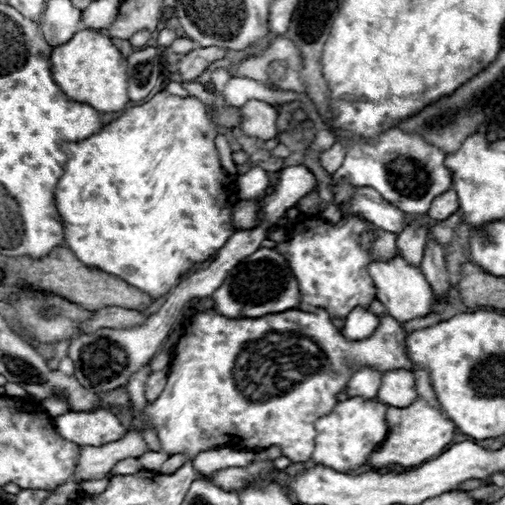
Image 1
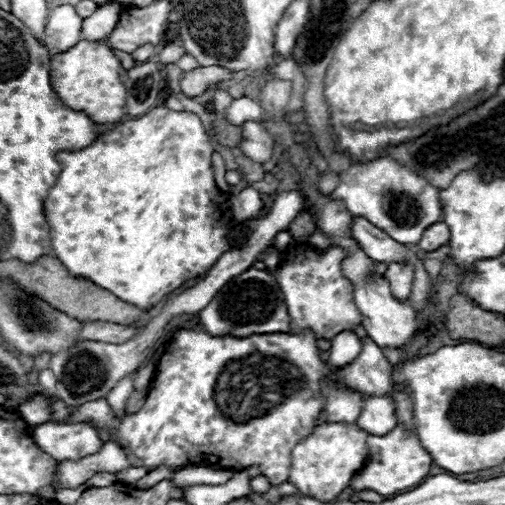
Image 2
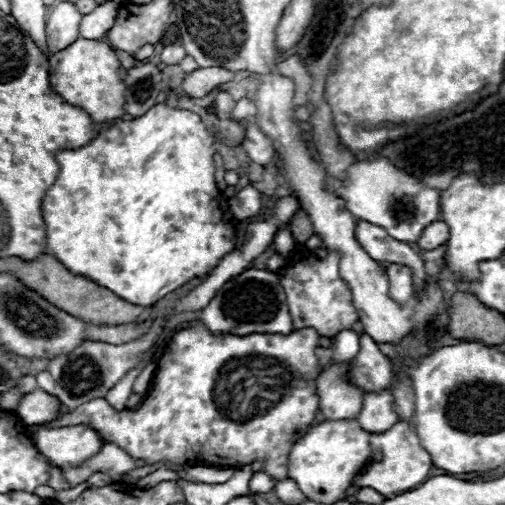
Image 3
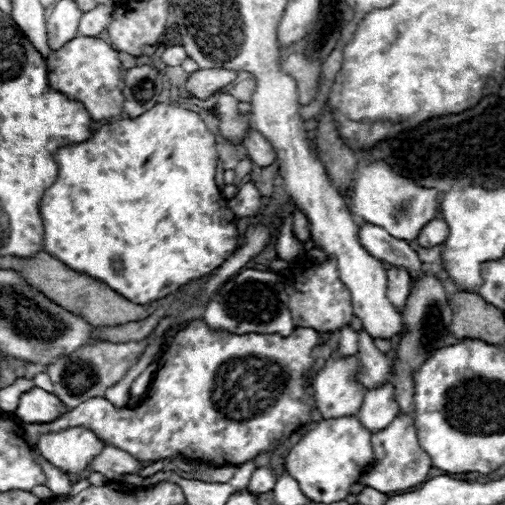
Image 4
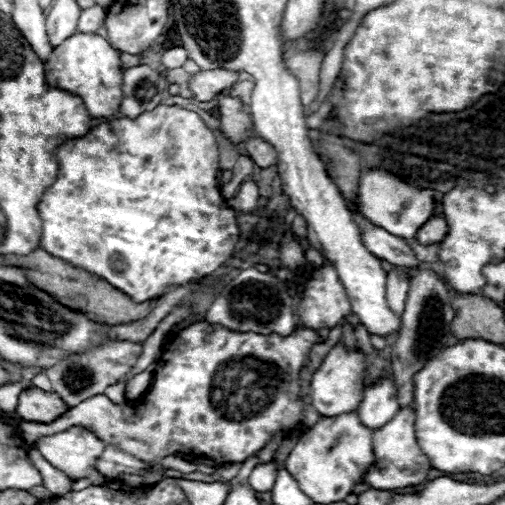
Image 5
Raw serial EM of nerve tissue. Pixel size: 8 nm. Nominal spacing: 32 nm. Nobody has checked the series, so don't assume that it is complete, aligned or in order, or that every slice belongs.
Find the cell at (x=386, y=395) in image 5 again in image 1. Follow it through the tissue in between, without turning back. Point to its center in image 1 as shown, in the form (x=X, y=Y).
(x=398, y=389)

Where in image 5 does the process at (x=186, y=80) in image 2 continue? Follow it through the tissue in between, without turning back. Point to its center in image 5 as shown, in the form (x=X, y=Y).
(x=206, y=86)

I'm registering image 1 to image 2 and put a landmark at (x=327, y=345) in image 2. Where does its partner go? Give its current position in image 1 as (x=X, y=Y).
(x=342, y=319)

